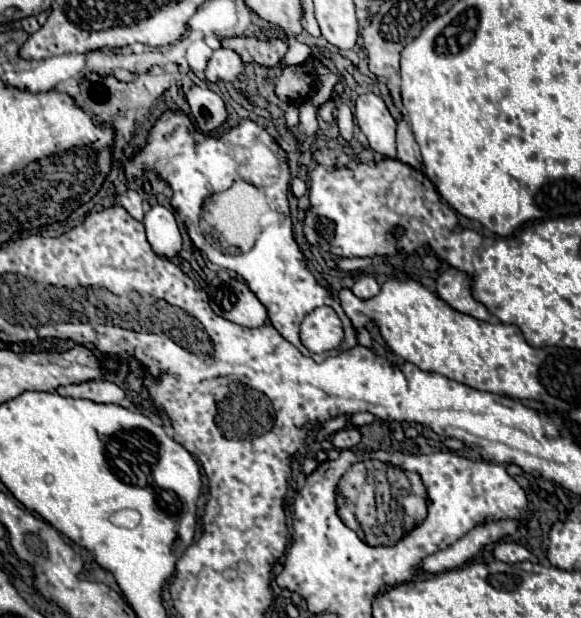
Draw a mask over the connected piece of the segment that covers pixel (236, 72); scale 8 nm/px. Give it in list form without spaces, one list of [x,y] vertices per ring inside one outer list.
[[[225,48],[213,50],[205,68],[205,76],[209,82],[219,82],[219,80],[233,82],[241,76],[241,72],[243,72],[243,62],[239,54]]]

